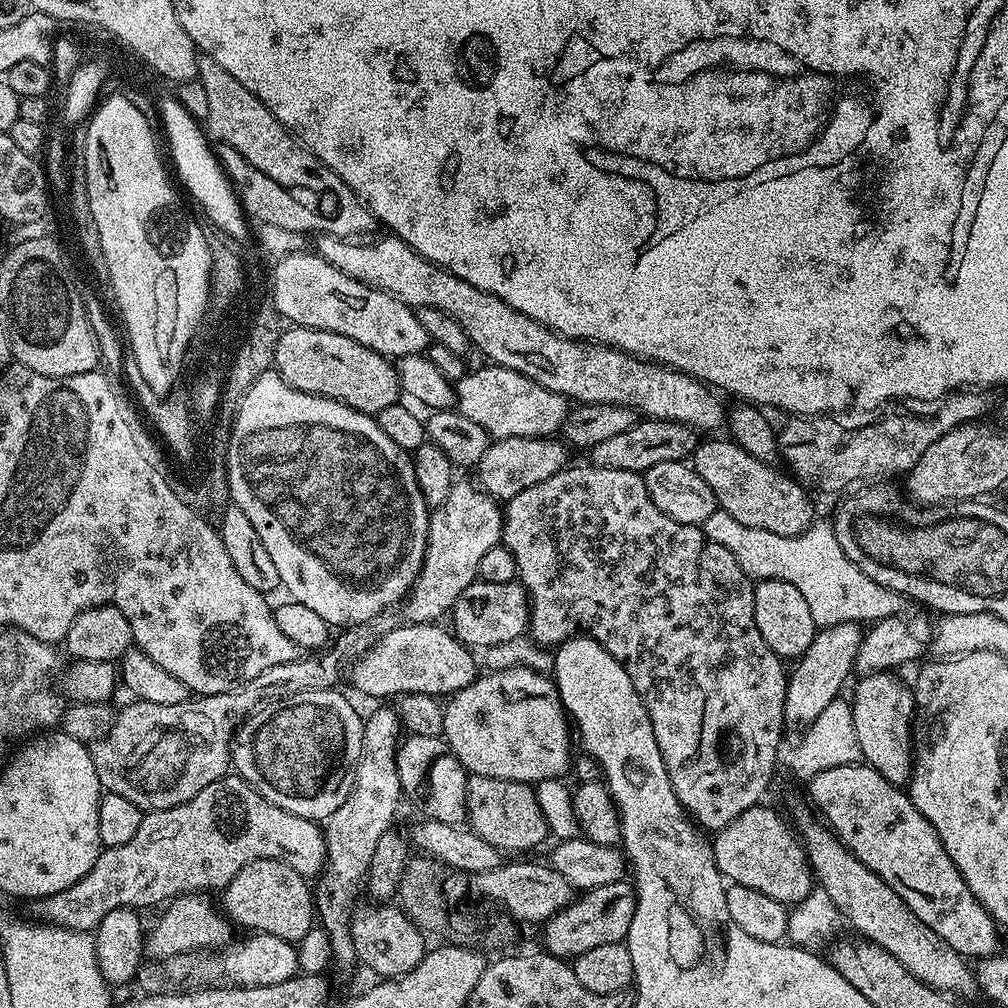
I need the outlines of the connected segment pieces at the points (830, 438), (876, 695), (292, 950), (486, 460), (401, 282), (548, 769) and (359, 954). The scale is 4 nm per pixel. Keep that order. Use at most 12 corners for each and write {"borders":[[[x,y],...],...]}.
{"borders":[[[957,390],[929,416],[851,432],[831,415],[789,419],[780,460],[805,489],[903,477],[942,434],[995,409]],[[895,671],[850,696],[863,763],[912,778],[916,697]],[[265,932],[145,963],[139,991],[274,986],[296,944]],[[556,438],[493,439],[474,475],[498,502],[569,467]],[[388,234],[317,235],[342,274],[434,306],[485,361],[580,404],[712,434],[704,381],[569,340]],[[485,671],[444,704],[468,773],[560,778],[574,736],[555,679]],[[399,907],[352,913],[357,961],[380,978],[414,970],[421,929]]]}

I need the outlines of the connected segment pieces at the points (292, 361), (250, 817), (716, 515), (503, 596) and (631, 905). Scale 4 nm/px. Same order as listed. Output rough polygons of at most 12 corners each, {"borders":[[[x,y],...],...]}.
{"borders":[[[288,326],[275,371],[359,412],[402,396],[395,363],[346,334]],[[229,774],[144,812],[37,921],[222,890],[250,862],[324,871],[323,827]],[[717,510],[702,527],[749,580],[806,598],[817,629],[891,593],[816,522],[783,536]],[[476,579],[456,599],[451,631],[485,650],[530,628],[516,580]],[[636,889],[581,891],[544,921],[543,951],[575,958],[621,943]]]}

